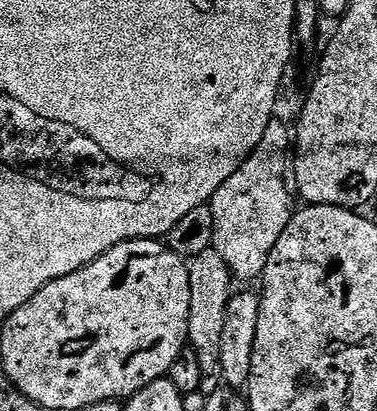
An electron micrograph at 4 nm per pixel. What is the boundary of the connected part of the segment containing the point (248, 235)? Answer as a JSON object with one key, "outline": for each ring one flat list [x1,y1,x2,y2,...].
{"outline":[[267,121,262,124,261,130,254,136,253,146,243,156,243,171,235,175,235,179,227,179,223,183,223,191,215,195,215,230,209,234,213,249,222,259,222,266,235,275,258,276,267,262,267,255,271,246,279,239,279,235,287,227,289,212,292,210,291,197,288,180,285,177,285,157,283,161,283,150,289,147,289,127,283,123,271,123]]}

